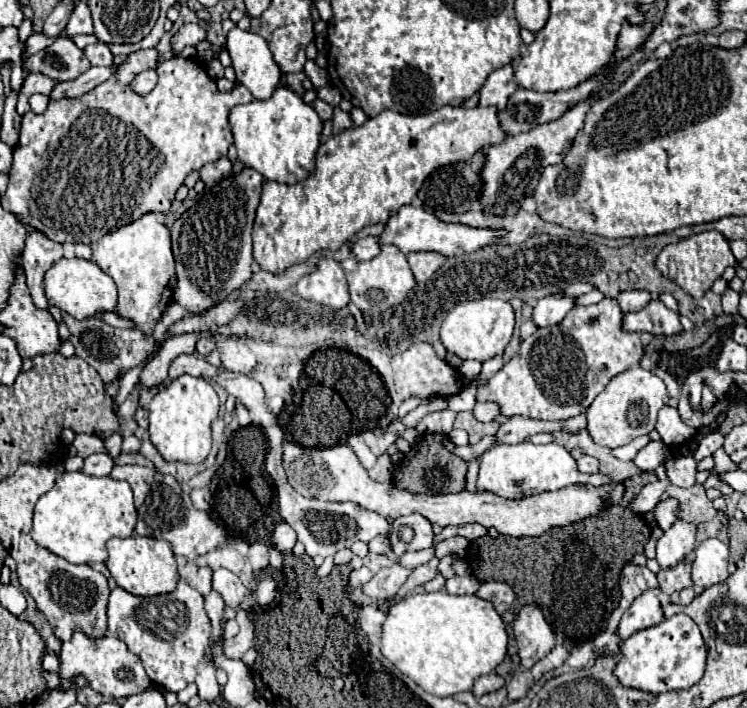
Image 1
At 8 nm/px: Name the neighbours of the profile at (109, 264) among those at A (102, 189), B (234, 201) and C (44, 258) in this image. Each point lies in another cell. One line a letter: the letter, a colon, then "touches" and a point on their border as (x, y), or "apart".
A: touches (124, 224)
B: touches (174, 265)
C: apart

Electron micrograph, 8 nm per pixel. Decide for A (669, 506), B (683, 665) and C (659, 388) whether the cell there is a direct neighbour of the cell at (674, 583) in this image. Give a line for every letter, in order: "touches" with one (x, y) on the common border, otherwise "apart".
A: apart
B: apart
C: apart

